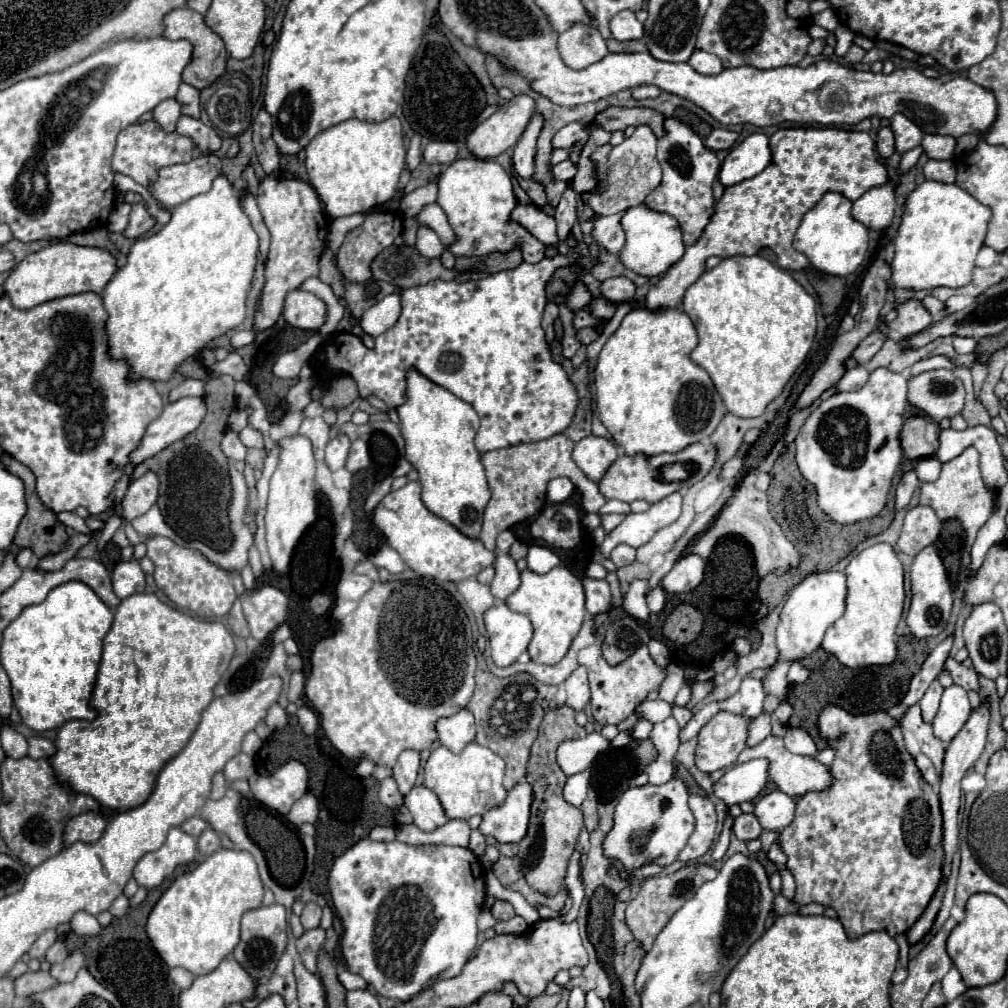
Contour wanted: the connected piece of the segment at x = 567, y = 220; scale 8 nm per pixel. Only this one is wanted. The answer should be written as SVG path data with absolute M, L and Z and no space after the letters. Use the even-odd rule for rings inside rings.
M572 185L567 187L559 206L555 208L555 222L557 222L557 236L559 236L559 254L569 254L569 246L565 244L567 242L567 236L569 236L569 230L571 226L575 224L577 220L577 195L573 190Z

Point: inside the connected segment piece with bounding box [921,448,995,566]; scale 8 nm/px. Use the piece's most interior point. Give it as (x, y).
(959, 492)

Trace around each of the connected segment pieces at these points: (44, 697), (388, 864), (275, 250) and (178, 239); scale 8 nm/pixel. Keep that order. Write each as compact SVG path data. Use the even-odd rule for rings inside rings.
M65 582L53 588L41 604L23 608L23 612L3 630L1 638L1 666L11 680L13 702L23 718L23 722L45 732L63 726L67 720L95 720L97 710L89 706L95 688L95 678L101 662L103 638L113 622L111 608L83 582Z
M369 838L359 840L355 846L351 846L343 856L339 856L329 872L329 890L333 896L335 912L339 914L343 922L343 938L341 938L341 954L347 962L347 970L353 974L359 974L367 980L367 984L381 996L393 998L399 1002L411 1000L417 992L427 988L431 982L439 978L453 978L461 972L469 956L473 954L477 946L477 918L485 900L485 870L479 862L479 858L469 848L459 846L411 846L403 842L373 842Z
M275 172L267 174L259 184L257 204L271 232L271 250L265 264L265 288L261 308L255 314L255 328L269 330L283 312L287 292L295 290L303 280L319 276L319 258L327 246L327 218L317 192L307 182L281 178Z
M219 174L209 192L175 206L171 220L161 230L137 238L127 254L127 264L105 286L101 298L109 312L109 356L127 360L131 364L131 378L169 380L185 358L197 354L207 342L243 322L257 264L257 248L259 236L241 208L239 192L225 174Z

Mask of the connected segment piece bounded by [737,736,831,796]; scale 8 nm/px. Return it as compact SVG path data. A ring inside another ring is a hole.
M767 736L763 742L759 742L757 746L747 746L737 762L749 762L753 758L765 758L769 760L769 778L777 784L777 788L789 796L803 796L805 792L811 792L811 790L823 790L823 788L829 788L831 786L831 772L827 766L819 764L815 758L811 756L799 756L799 754L793 754L789 752L785 746L783 746L783 738L773 738L773 736Z

